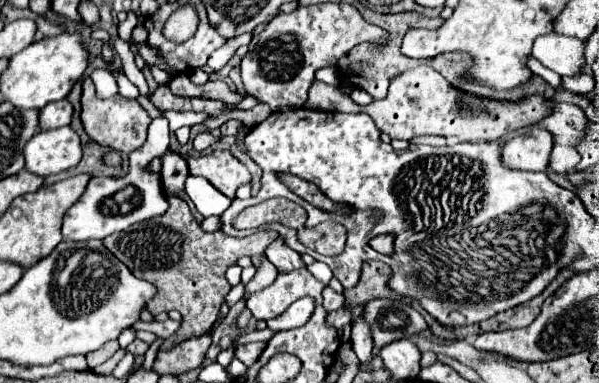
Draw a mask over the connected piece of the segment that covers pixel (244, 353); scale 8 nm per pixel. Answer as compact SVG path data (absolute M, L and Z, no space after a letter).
M247 343L247 345L239 345L235 349L235 357L241 359L247 367L255 363L255 359L259 357L259 353L265 349L265 343Z

